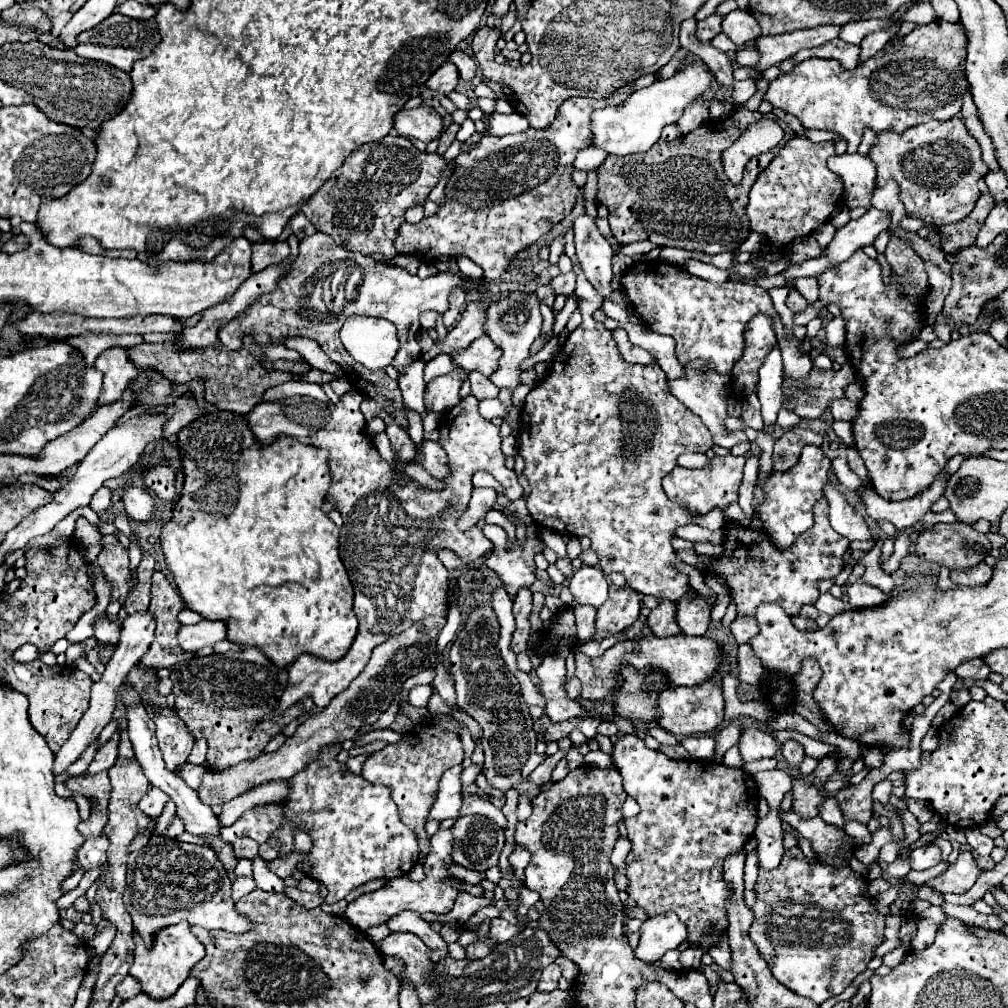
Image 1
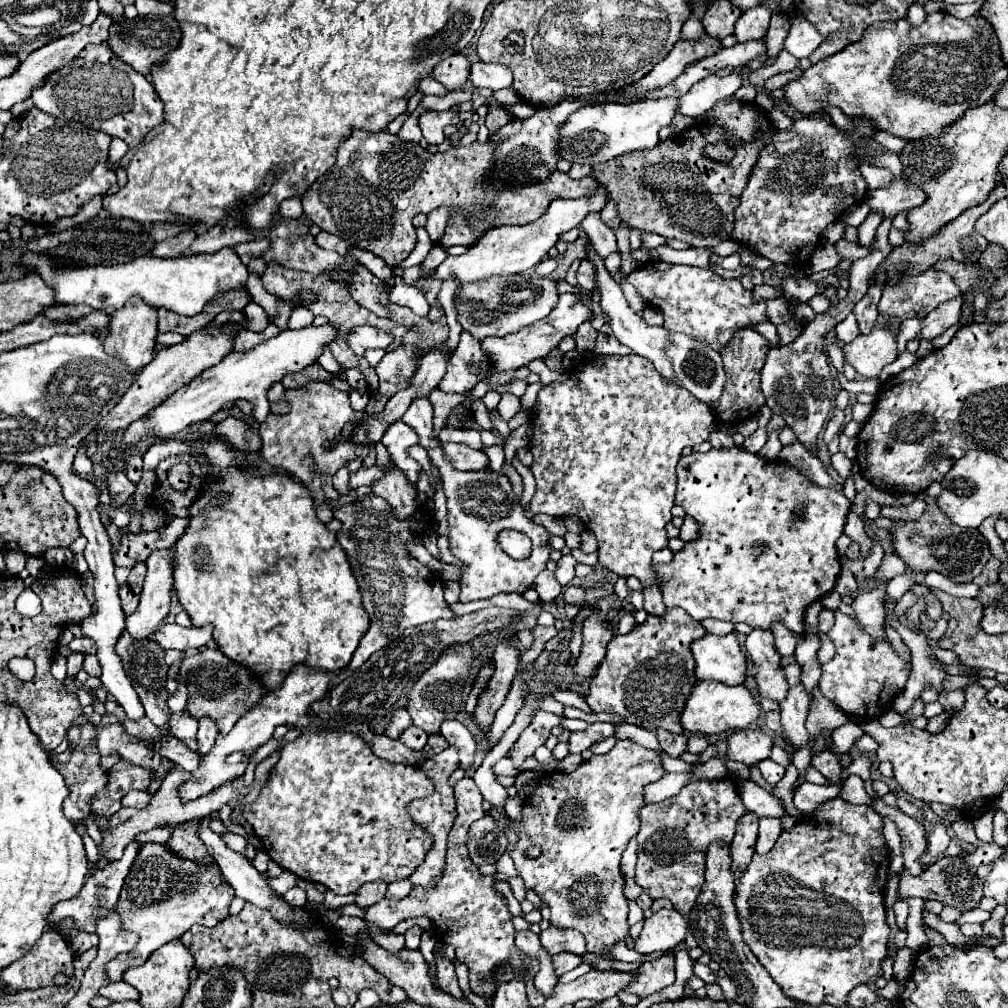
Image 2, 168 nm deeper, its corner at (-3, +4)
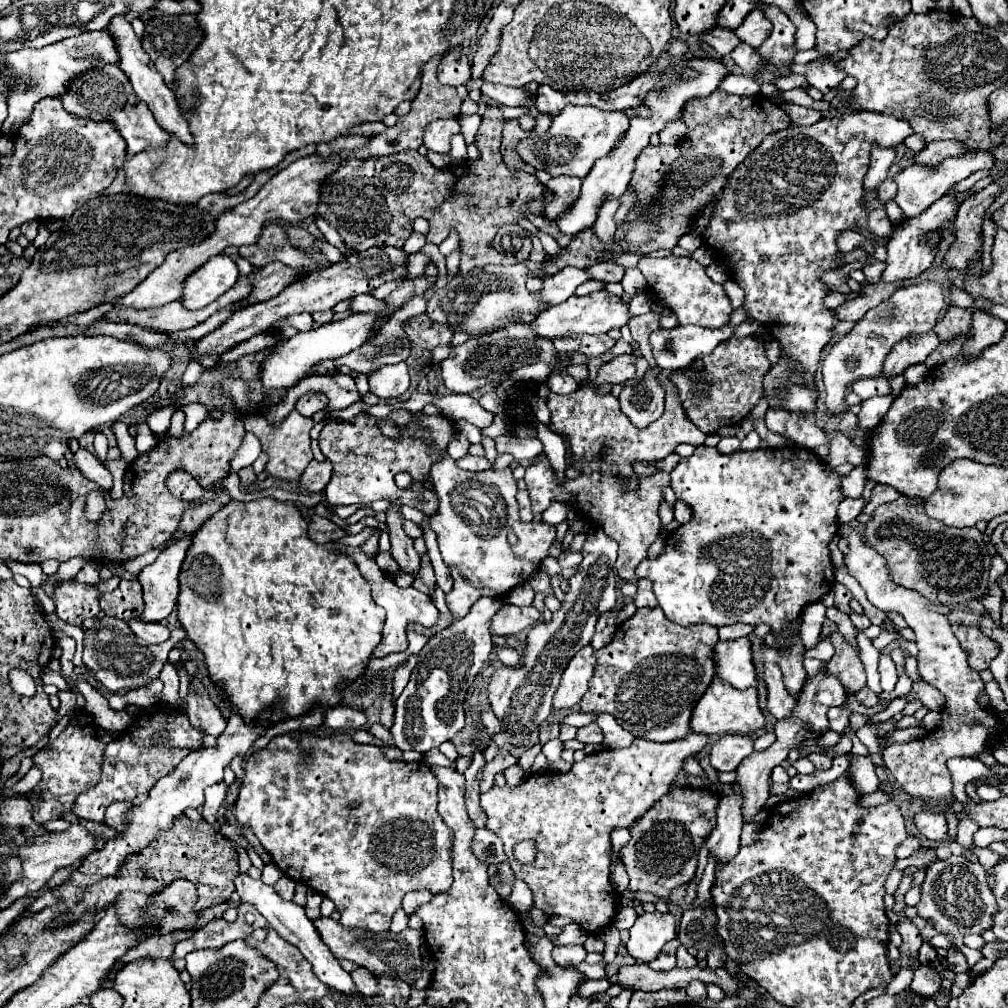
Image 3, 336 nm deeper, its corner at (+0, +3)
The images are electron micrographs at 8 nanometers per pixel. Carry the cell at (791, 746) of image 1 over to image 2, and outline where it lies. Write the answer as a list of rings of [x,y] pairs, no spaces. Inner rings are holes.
[[[794,686],[788,690],[788,696],[780,702],[782,716],[782,736],[794,748],[808,744],[806,716],[808,716],[808,694],[804,686]]]

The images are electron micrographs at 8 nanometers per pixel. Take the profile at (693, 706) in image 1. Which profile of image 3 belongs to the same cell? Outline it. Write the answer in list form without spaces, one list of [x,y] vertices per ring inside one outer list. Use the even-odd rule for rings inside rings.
[[[715,677],[705,691],[705,695],[699,699],[699,703],[693,709],[691,715],[691,729],[695,733],[705,733],[705,735],[725,735],[725,733],[753,733],[759,731],[765,725],[765,717],[759,709],[759,699],[757,699],[757,689],[745,689],[739,691],[731,687],[729,683],[721,681]]]

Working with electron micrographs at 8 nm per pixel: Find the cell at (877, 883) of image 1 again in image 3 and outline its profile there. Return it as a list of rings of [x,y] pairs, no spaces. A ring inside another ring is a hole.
[[[949,857],[933,863],[927,869],[921,901],[915,907],[921,919],[929,921],[937,933],[951,935],[957,945],[967,933],[981,935],[985,929],[991,929],[997,913],[997,907],[985,907],[985,899],[975,899],[975,863],[967,861],[965,857]]]

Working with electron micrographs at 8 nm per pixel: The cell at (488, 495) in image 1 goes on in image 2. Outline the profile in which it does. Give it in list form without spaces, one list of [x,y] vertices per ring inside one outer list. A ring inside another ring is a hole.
[[[418,396],[408,412],[404,412],[402,420],[416,430],[420,436],[420,444],[428,450],[428,456],[432,462],[440,468],[444,492],[448,498],[448,522],[450,522],[450,552],[466,564],[462,570],[460,580],[460,602],[480,600],[480,598],[492,598],[502,592],[526,592],[534,586],[536,576],[546,568],[548,556],[552,552],[552,546],[548,542],[550,534],[544,526],[538,526],[536,522],[528,520],[522,512],[522,506],[514,500],[512,486],[506,476],[500,476],[496,472],[458,472],[450,466],[448,458],[442,452],[442,446],[432,440],[432,404],[428,398]],[[502,528],[518,530],[526,534],[532,540],[532,554],[526,560],[514,560],[506,552],[500,550],[496,544],[496,534]]]

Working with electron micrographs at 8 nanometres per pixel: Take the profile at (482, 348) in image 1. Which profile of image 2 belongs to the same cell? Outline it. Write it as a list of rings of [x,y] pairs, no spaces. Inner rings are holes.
[[[560,294],[556,308],[548,314],[548,318],[520,330],[518,334],[506,336],[506,338],[498,338],[498,336],[488,336],[484,340],[480,340],[480,346],[484,348],[484,354],[490,358],[490,366],[492,372],[508,372],[508,370],[518,370],[520,366],[536,360],[536,358],[544,358],[554,346],[558,346],[558,342],[570,334],[576,334],[576,328],[586,322],[592,316],[592,310],[582,306],[576,298],[576,294]]]

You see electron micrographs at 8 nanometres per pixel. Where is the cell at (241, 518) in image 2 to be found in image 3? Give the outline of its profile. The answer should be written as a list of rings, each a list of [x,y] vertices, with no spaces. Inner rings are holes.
[[[257,499],[257,501],[249,501],[249,503],[229,501],[211,519],[207,519],[201,525],[201,529],[195,533],[193,545],[189,547],[187,557],[183,561],[179,581],[181,581],[181,593],[179,593],[179,601],[177,601],[179,621],[183,625],[183,629],[187,631],[187,637],[195,643],[197,651],[201,651],[205,655],[203,661],[207,667],[207,677],[211,679],[211,683],[215,687],[221,689],[221,693],[225,695],[229,705],[247,723],[255,723],[265,709],[271,709],[269,723],[275,725],[287,717],[291,717],[291,719],[303,717],[303,715],[311,713],[315,707],[321,707],[321,709],[339,707],[341,697],[343,697],[341,685],[345,685],[345,681],[355,681],[355,677],[359,677],[365,671],[365,667],[373,655],[373,649],[381,641],[385,611],[373,603],[369,583],[359,573],[357,565],[347,555],[341,555],[333,543],[319,545],[307,537],[307,523],[293,503],[281,503],[275,499]]]

